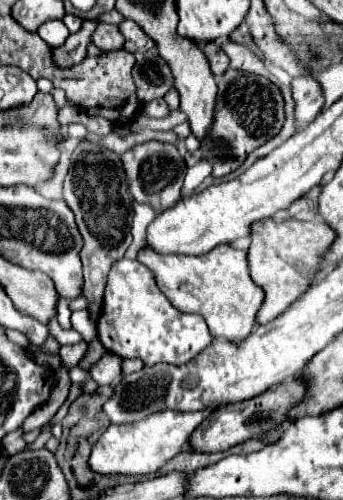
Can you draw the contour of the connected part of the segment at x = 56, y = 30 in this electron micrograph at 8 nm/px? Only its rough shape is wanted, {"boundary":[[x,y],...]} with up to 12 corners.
{"boundary":[[59,19],[41,25],[37,33],[47,45],[59,47],[69,29]]}

